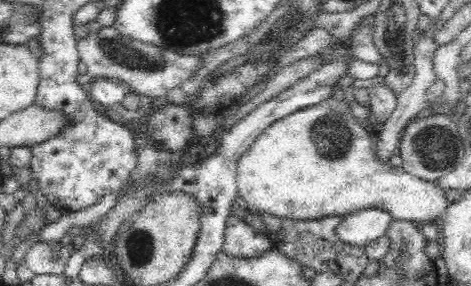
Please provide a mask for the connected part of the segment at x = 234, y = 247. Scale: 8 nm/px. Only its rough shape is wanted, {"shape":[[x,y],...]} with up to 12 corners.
{"shape":[[227,218],[222,250],[254,258],[273,247],[244,218]]}

